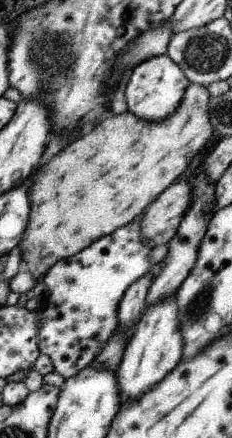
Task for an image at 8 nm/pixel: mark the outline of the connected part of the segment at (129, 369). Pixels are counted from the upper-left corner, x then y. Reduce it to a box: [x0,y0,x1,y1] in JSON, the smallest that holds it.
[115,297,184,401]

